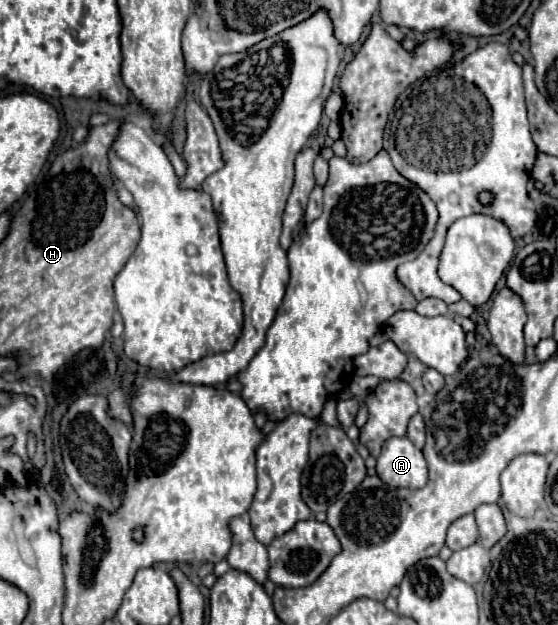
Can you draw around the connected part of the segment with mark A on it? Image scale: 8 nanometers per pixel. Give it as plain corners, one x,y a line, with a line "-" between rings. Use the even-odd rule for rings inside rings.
391,437
377,457
377,475
391,487
417,489
427,483
427,463
407,437

